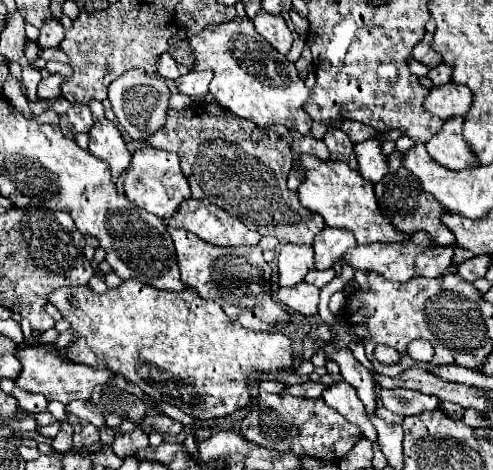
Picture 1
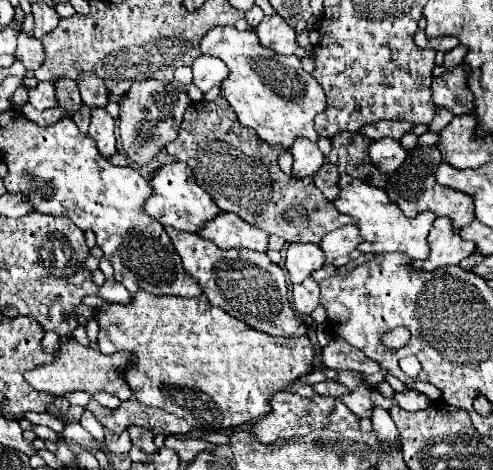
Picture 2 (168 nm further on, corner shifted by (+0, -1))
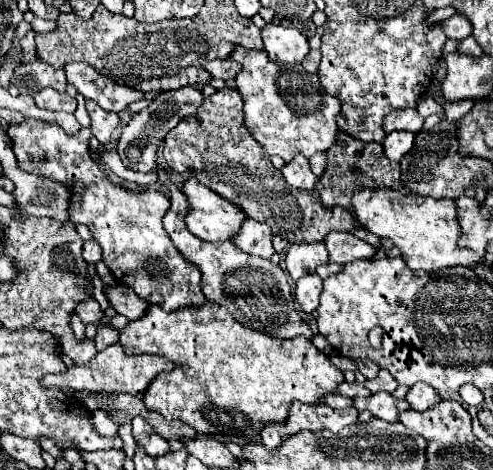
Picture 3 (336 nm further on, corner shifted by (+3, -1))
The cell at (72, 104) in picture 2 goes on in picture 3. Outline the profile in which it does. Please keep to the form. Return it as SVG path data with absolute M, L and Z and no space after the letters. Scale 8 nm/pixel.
M33 59L29 63L21 63L13 77L11 77L11 83L19 89L19 91L29 91L29 93L35 93L35 91L41 91L45 87L51 87L55 91L65 91L65 85L67 85L67 79L65 79L65 71L63 69L55 69L51 67L49 63L41 61L41 59Z

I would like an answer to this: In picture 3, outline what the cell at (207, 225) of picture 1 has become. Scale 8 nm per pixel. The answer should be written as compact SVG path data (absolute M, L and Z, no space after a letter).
M247 219L241 227L241 231L237 233L237 237L233 239L233 243L239 249L243 249L245 253L269 259L275 253L271 239L273 239L273 231L269 229L269 225Z

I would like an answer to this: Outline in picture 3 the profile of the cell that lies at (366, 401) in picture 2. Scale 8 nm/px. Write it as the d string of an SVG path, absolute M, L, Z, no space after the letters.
M379 391L371 397L357 397L355 399L355 409L357 411L371 411L375 417L383 421L399 421L399 413L411 409L405 399L395 399L391 393Z

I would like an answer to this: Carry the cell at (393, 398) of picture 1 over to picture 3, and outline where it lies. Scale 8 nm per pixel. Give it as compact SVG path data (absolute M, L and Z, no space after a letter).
M415 383L415 385L409 389L405 401L411 403L411 409L415 409L415 411L425 411L425 409L429 409L429 407L435 407L435 405L441 401L441 397L437 395L437 391L435 391L431 385L427 385L427 383Z

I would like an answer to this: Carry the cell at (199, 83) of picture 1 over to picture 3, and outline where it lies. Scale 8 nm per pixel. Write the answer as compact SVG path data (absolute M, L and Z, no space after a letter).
M219 59L219 61L209 61L205 65L205 69L213 75L213 79L229 79L235 77L241 71L241 63L233 61L233 59Z

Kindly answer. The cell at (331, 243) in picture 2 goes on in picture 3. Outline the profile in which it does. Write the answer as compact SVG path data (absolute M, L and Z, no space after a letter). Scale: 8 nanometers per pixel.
M331 231L325 237L325 245L329 251L329 263L339 263L339 265L353 263L359 259L373 259L377 251L363 239L357 239L351 233L339 233L339 231Z

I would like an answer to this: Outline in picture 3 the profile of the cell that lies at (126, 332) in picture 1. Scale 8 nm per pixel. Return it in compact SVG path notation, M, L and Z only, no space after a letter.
M205 303L201 309L179 309L165 313L161 307L151 305L145 317L129 321L121 331L119 343L127 353L155 353L171 359L177 367L169 373L157 375L149 385L143 403L153 411L161 413L165 419L179 419L191 425L197 433L205 435L235 435L245 439L255 439L267 423L283 423L289 415L293 401L305 405L319 405L321 399L345 381L343 371L339 371L327 355L323 355L309 339L277 339L243 327L235 321L225 307L217 303Z

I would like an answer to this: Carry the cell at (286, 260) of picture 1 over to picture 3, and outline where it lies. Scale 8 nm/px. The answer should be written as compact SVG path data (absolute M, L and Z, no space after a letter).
M293 243L287 251L285 263L289 275L293 277L293 281L297 281L305 273L315 273L315 269L327 263L327 259L329 255L325 243Z

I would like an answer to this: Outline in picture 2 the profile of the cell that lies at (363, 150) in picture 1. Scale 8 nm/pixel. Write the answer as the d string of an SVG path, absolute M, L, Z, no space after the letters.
M380 139L372 141L368 147L368 157L372 163L386 175L392 175L406 159L404 147L400 147L398 141L394 139Z

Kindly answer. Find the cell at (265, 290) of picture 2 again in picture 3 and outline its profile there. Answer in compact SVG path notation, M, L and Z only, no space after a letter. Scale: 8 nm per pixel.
M157 165L157 175L159 175L159 183L163 183L169 189L169 201L171 201L171 209L165 215L163 225L171 241L175 243L175 247L181 251L181 255L201 269L203 273L201 287L203 287L203 295L207 297L207 301L223 305L241 325L255 329L259 333L279 337L279 339L291 339L297 335L311 339L313 331L309 329L309 325L303 321L303 317L295 309L293 283L289 281L287 273L279 265L273 265L267 259L249 255L241 251L239 247L235 247L233 243L227 243L227 241L205 243L193 237L193 233L187 231L185 227L185 211L189 211L185 193L169 179L167 171L161 169L159 165Z

